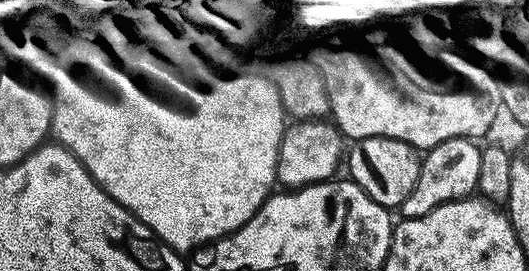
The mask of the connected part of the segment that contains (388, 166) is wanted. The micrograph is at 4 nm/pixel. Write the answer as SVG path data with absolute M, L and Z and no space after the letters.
M375 136L357 140L347 149L347 175L367 196L374 198L374 202L383 208L396 210L402 202L406 202L410 190L414 190L414 182L418 182L421 159L421 153L414 146L398 138Z

